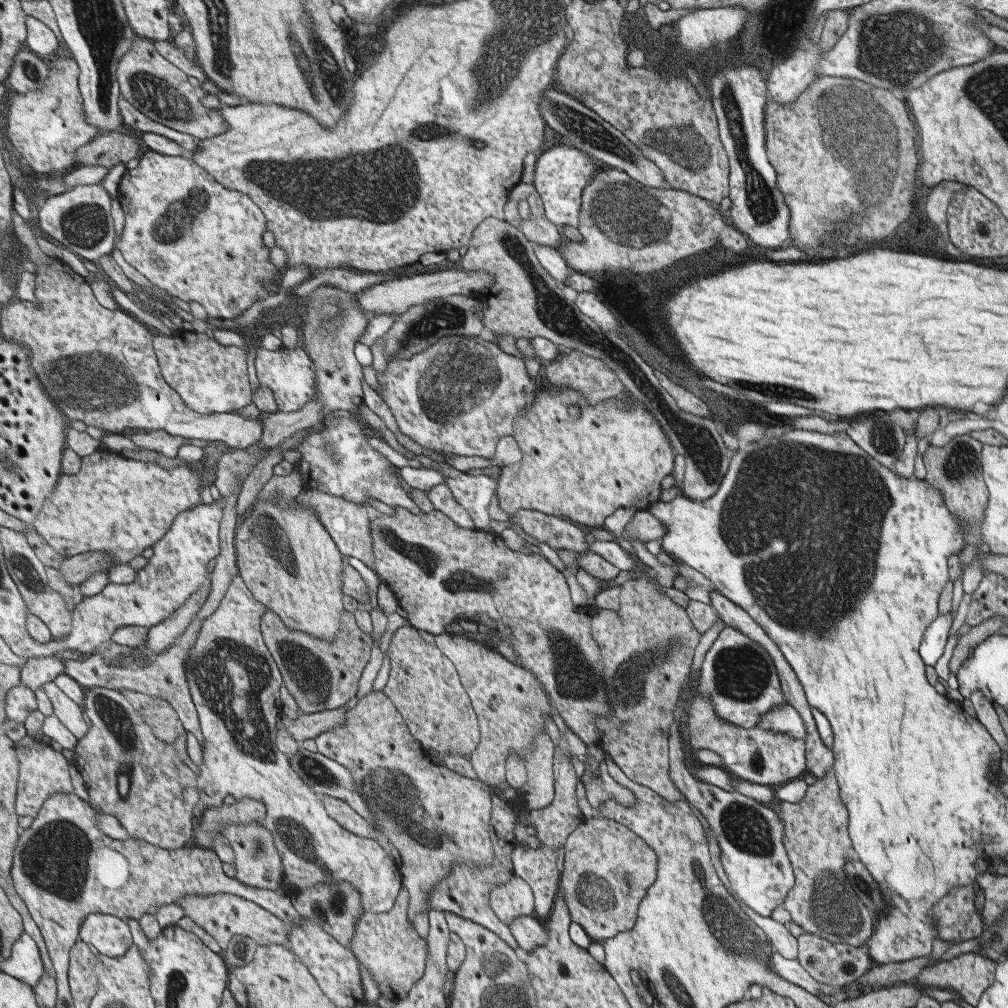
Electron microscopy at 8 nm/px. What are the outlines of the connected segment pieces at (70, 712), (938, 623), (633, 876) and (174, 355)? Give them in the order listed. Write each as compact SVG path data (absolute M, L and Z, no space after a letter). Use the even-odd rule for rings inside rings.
M48 684L48 693L55 706L55 714L79 739L83 739L90 732L90 724L86 720L86 711L58 684Z
M952 613L939 614L925 631L925 639L921 643L921 657L928 666L936 666L936 662L944 654L944 646L950 637L952 628Z
M596 815L578 825L566 847L560 893L577 922L596 942L630 930L641 900L657 877L657 854L629 827Z
M178 331L170 337L166 335L155 337L155 347L162 365L166 380L177 387L178 392L189 403L189 406L202 414L230 413L250 406L254 402L254 393L250 374L248 374L248 352L246 347L224 346L206 333L196 331Z

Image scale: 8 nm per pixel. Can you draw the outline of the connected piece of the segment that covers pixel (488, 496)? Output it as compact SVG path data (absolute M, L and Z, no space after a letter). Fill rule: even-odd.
M424 455L418 456L417 459L423 468L437 470L445 476L445 485L450 487L454 500L468 512L476 530L492 532L488 507L492 502L492 496L497 493L499 479L492 479L488 475L473 476L457 470L446 462L439 463Z

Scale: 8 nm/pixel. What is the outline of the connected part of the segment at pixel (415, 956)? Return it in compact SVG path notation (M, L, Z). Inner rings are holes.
M402 888L396 904L388 912L365 912L355 923L350 950L361 959L365 970L370 970L384 997L400 1001L426 975L430 958L429 938L422 938L408 918L408 892Z

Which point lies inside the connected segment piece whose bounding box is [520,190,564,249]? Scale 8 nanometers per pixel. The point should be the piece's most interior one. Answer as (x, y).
(537, 228)

